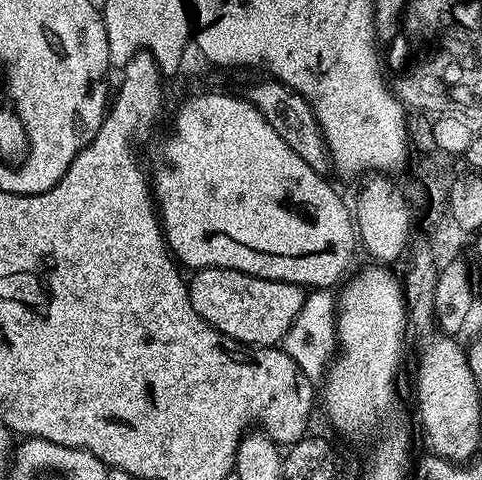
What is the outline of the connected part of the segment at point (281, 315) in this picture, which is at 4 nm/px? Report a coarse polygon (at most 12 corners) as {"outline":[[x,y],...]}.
{"outline":[[200,269],[193,311],[244,345],[278,346],[301,285]]}

